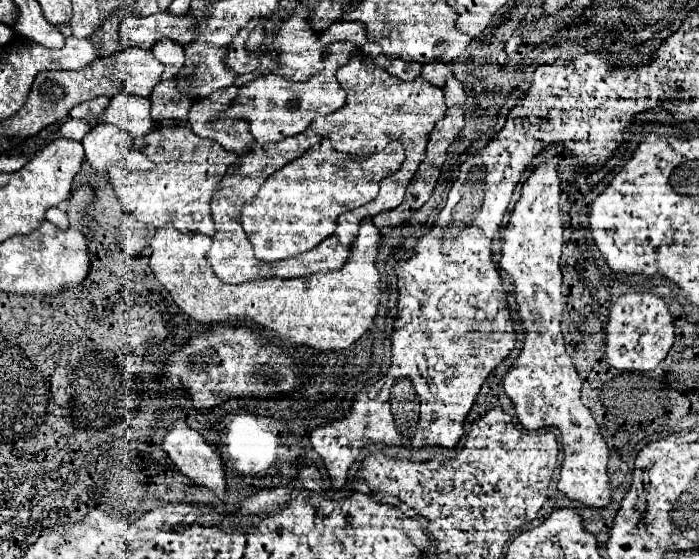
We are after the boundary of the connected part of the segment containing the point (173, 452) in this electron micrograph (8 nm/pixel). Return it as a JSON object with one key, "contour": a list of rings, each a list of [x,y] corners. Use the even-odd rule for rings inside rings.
{"contour":[[[183,418],[171,422],[165,428],[165,436],[163,436],[161,446],[167,452],[167,456],[179,466],[179,470],[183,474],[187,474],[189,478],[193,478],[195,484],[211,488],[219,498],[225,496],[225,478],[223,478],[225,472],[223,472],[223,462],[219,458],[219,454],[213,452],[213,448],[207,444],[207,440],[197,430],[193,430]]]}

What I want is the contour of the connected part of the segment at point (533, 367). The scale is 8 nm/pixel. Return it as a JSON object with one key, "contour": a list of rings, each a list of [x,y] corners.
{"contour":[[[547,160],[531,172],[529,180],[523,184],[521,198],[517,200],[515,208],[509,214],[509,222],[503,226],[501,232],[501,258],[499,258],[499,268],[513,278],[515,284],[515,300],[517,300],[517,310],[521,316],[521,326],[525,330],[525,344],[523,350],[519,352],[517,360],[513,366],[505,372],[503,376],[503,390],[515,404],[515,414],[519,422],[527,430],[535,428],[545,428],[545,426],[555,426],[561,432],[563,438],[563,452],[567,460],[563,460],[561,466],[561,476],[557,482],[557,488],[573,498],[579,500],[587,506],[607,506],[611,500],[611,488],[609,488],[609,476],[605,472],[609,450],[605,440],[599,434],[599,426],[593,420],[591,412],[587,406],[581,404],[579,392],[582,389],[582,381],[571,364],[567,352],[565,352],[565,342],[563,334],[559,330],[561,326],[561,312],[563,312],[563,294],[561,294],[561,268],[559,268],[559,258],[561,258],[561,246],[563,246],[563,222],[561,222],[561,210],[559,210],[559,194],[561,194],[561,178],[557,170],[557,162]]]}

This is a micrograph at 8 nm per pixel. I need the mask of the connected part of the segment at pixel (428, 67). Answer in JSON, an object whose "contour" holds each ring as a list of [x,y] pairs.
{"contour":[[[429,62],[429,64],[423,64],[421,76],[423,76],[427,82],[443,88],[443,86],[445,86],[445,80],[447,80],[449,76],[453,76],[453,68],[447,66],[447,64],[441,64],[441,62]]]}

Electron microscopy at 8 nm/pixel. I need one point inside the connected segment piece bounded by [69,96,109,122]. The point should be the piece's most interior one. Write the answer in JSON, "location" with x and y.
{"location":[90,110]}

